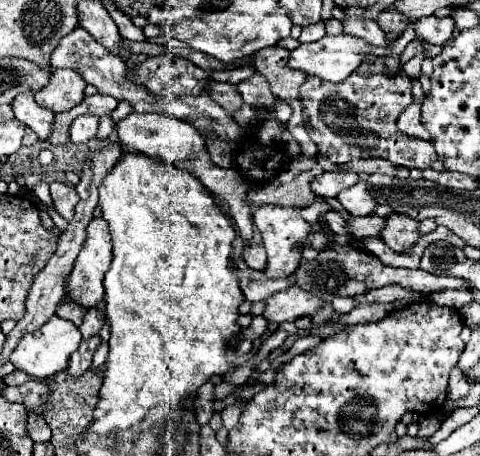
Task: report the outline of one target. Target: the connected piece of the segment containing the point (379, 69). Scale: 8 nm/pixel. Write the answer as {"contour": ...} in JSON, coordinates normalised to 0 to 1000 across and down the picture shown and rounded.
{"contour":[[[783,127],[779,140],[754,140],[713,184],[688,184],[642,167],[625,189],[621,215],[629,219],[633,281],[650,311],[663,320],[663,338],[688,346],[700,360],[742,346],[800,346],[817,360],[846,368],[904,368],[929,373],[913,351],[900,311],[838,298],[825,281],[829,254],[858,228],[858,180],[842,158],[808,171],[800,127]]]}

